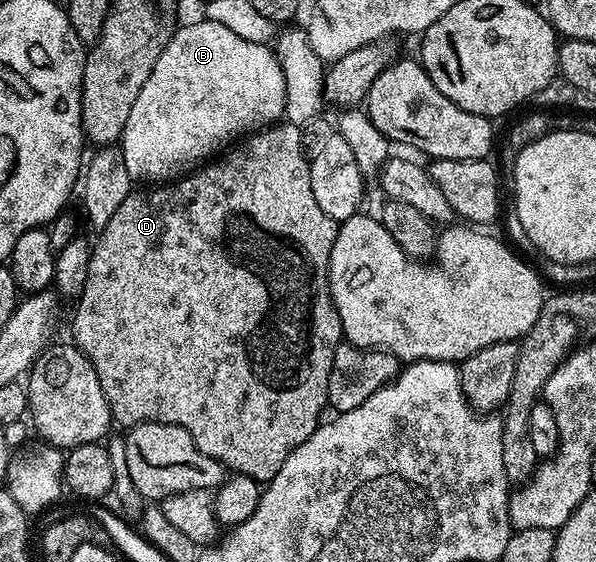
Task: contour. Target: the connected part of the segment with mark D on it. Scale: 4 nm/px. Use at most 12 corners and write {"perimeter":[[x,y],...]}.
{"perimeter":[[297,124],[133,190],[71,338],[117,424],[274,478],[328,407]]}

